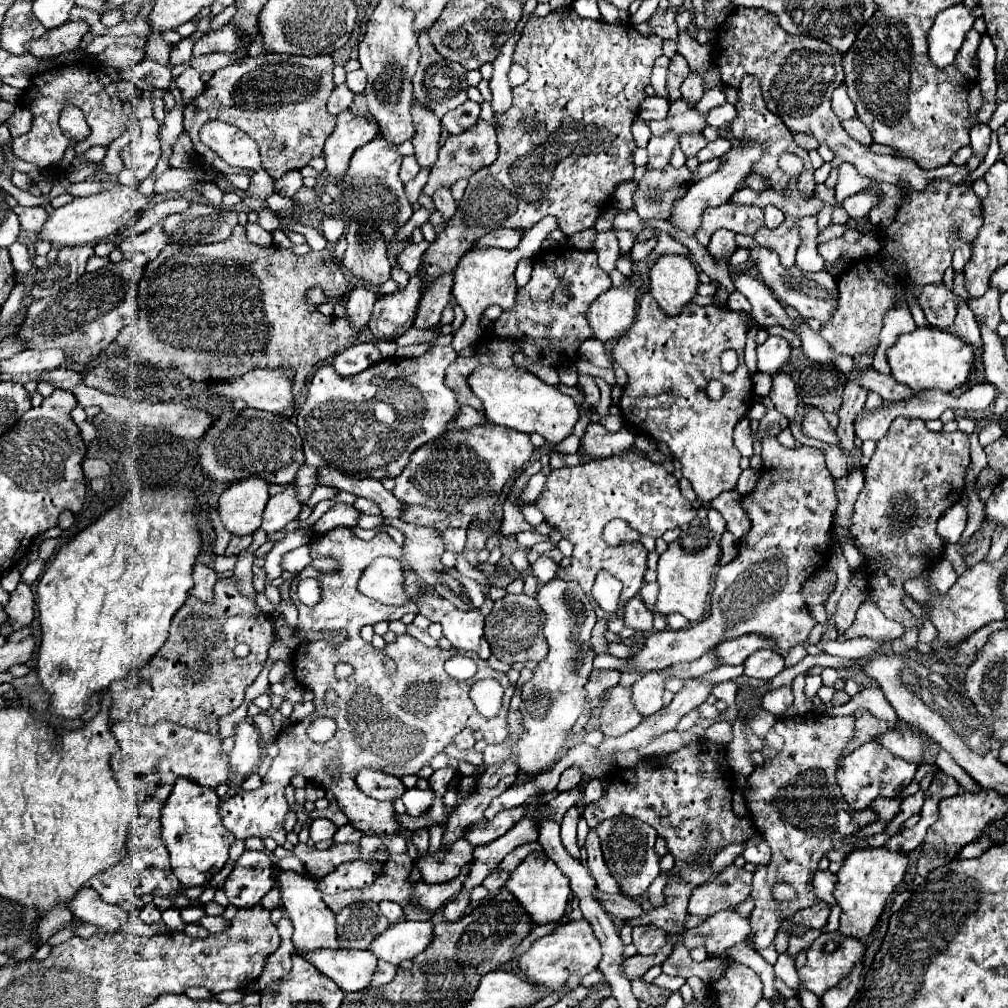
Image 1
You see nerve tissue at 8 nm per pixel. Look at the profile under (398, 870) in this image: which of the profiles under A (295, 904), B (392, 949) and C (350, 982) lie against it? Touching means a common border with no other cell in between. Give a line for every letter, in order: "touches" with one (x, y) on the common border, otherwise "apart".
A: touches (327, 905)
B: touches (420, 920)
C: apart

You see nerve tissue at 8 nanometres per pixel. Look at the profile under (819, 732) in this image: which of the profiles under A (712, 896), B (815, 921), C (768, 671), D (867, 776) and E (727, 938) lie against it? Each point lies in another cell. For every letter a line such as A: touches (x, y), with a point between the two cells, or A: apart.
A: touches (750, 884)
B: touches (804, 908)
C: apart
D: touches (843, 795)
E: touches (750, 928)

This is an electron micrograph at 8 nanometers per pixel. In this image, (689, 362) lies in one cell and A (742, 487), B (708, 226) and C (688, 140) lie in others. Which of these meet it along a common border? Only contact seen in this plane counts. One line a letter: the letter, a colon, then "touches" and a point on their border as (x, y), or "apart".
A: touches (737, 479)
B: apart
C: apart

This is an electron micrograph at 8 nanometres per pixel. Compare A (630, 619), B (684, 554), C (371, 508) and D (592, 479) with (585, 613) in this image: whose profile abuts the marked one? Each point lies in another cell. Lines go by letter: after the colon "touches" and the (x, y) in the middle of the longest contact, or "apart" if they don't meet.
A: apart
B: apart
C: apart
D: touches (583, 592)

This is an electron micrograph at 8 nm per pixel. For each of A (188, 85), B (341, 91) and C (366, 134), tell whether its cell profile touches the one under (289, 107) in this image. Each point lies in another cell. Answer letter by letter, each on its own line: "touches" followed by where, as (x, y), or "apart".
A: touches (198, 94)
B: touches (326, 104)
C: touches (329, 136)

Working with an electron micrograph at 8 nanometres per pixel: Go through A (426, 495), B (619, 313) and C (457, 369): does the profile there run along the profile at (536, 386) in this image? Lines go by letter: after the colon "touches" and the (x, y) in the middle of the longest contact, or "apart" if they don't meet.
A: touches (508, 428)
B: apart
C: touches (471, 373)

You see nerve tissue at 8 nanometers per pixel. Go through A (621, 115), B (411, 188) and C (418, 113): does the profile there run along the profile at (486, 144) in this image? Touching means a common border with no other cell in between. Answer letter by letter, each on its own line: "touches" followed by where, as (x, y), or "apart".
A: touches (497, 154)
B: touches (426, 182)
C: touches (436, 158)

